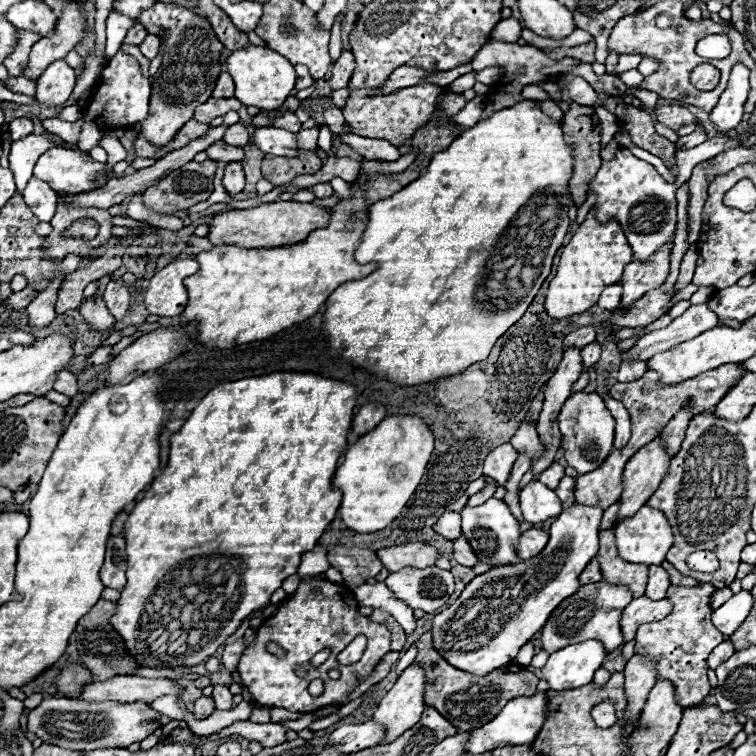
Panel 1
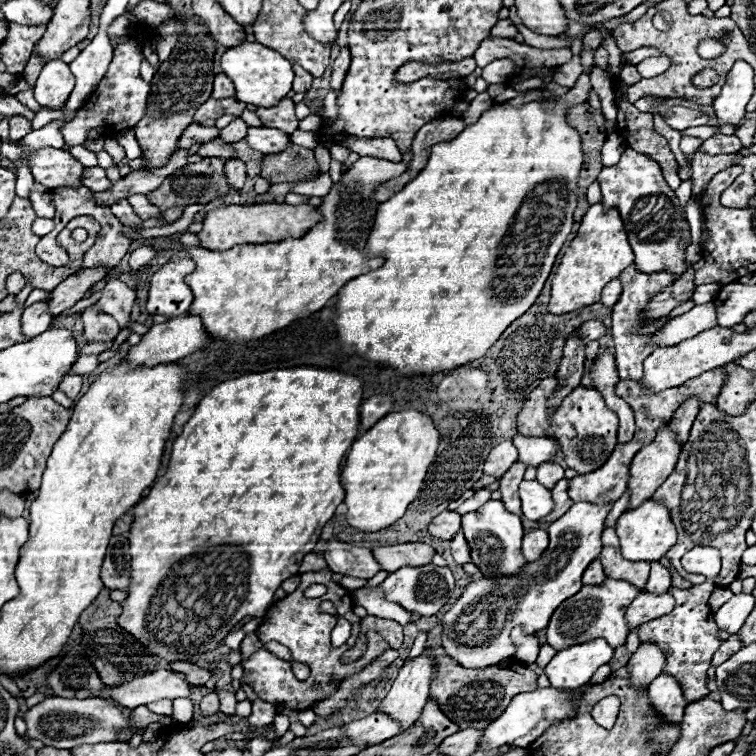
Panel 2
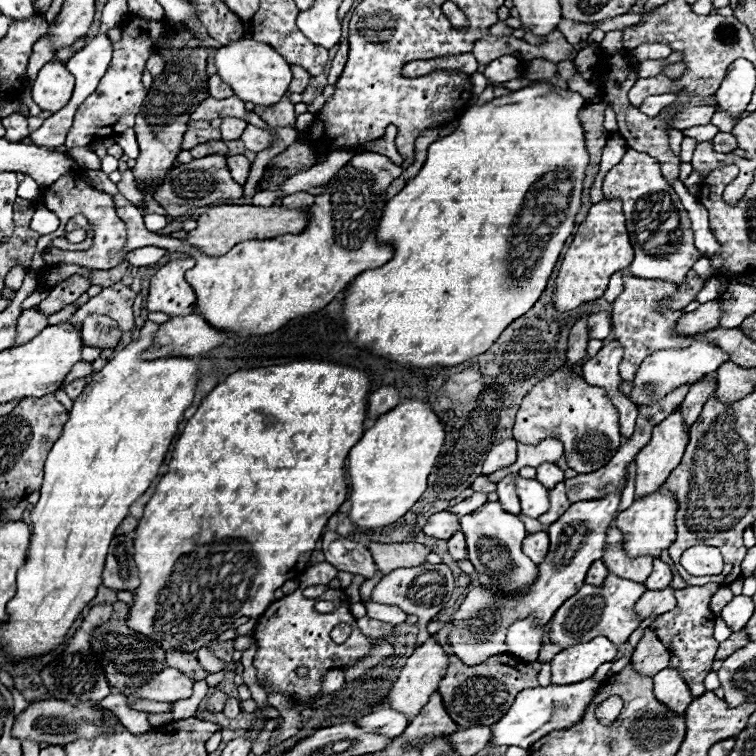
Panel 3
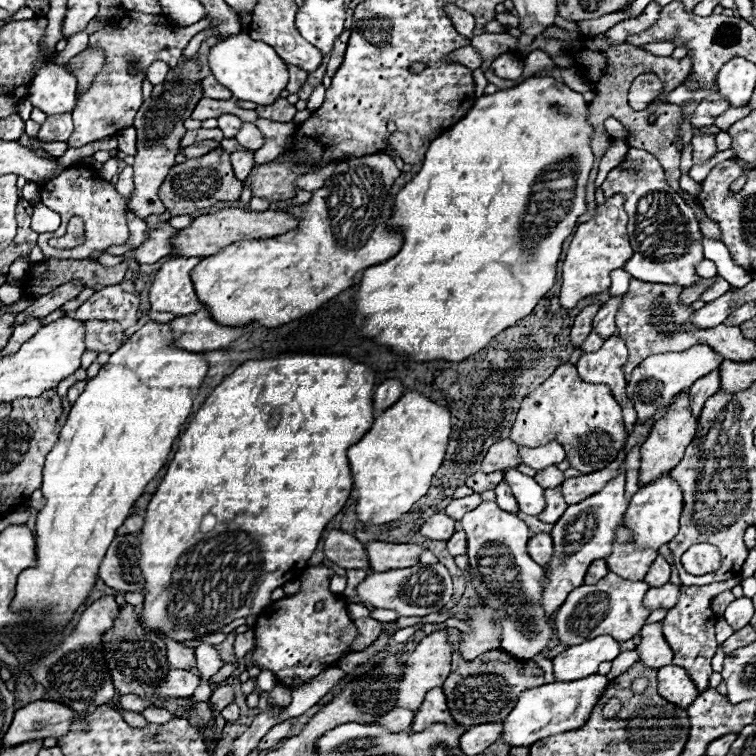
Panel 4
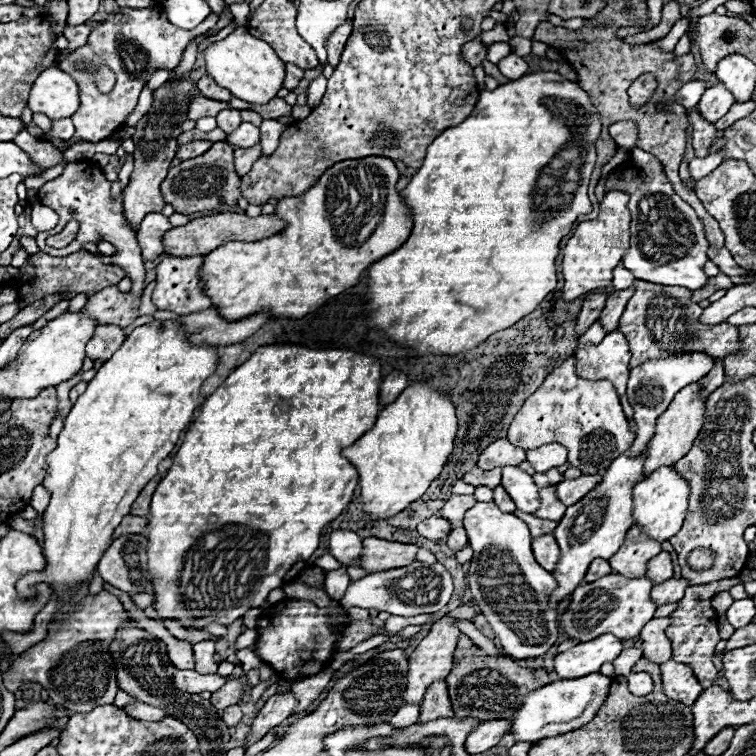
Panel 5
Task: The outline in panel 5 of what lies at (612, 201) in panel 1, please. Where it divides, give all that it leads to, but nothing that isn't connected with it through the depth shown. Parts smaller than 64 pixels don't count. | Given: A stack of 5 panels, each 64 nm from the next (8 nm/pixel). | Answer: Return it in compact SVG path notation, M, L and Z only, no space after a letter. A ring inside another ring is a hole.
M632 148L628 162L618 172L608 176L606 190L622 190L630 196L630 250L622 264L634 274L634 278L664 286L684 286L688 290L698 290L706 284L708 276L702 272L702 266L708 260L708 242L702 222L692 206L672 190L662 164L652 154ZM646 202L650 206L648 212L642 208Z

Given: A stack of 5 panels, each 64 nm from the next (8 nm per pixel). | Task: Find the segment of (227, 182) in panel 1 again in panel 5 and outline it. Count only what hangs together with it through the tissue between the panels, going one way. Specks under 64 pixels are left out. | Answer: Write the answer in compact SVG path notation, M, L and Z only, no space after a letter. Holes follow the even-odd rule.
M260 144L258 146L252 146L252 148L236 148L234 150L234 164L236 164L236 172L240 176L248 174L252 164L258 160L260 156Z

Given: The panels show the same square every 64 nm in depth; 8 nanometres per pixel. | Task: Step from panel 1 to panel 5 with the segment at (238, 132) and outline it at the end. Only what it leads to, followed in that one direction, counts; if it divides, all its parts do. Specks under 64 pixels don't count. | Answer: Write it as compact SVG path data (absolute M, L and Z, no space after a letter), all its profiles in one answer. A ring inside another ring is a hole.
M234 108L220 112L220 114L216 116L216 120L218 120L218 126L220 126L226 134L232 132L232 128L236 128L236 124L242 122L242 120L240 120L240 112L234 110Z

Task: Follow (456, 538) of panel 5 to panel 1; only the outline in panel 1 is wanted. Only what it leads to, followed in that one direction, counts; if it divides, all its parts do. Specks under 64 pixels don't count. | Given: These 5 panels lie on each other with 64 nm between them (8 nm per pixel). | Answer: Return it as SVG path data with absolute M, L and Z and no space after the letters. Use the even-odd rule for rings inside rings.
M460 536L458 540L454 540L454 558L458 560L458 564L462 566L476 566L478 560L476 560L476 554L472 552L472 546L468 544L468 540L464 540L464 536Z

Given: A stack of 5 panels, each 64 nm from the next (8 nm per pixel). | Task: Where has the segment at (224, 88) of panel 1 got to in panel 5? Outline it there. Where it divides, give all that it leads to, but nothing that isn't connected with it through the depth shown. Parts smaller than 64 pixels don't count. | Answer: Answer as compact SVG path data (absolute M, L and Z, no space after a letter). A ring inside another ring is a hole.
M202 76L200 80L198 80L198 90L200 90L200 94L202 96L206 96L206 98L212 98L212 100L220 100L220 102L230 102L230 98L232 98L232 94L228 92L228 90L224 90L224 88L220 88L210 76Z

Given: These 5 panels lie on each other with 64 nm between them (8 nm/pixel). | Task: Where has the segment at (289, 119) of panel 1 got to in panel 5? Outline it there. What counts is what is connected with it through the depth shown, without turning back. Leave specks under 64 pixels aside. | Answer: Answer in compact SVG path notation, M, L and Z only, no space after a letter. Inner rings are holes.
M274 98L268 104L262 106L254 106L254 104L246 104L246 108L258 112L260 116L264 116L266 120L280 120L282 116L290 116L292 114L292 106L284 102L284 98Z

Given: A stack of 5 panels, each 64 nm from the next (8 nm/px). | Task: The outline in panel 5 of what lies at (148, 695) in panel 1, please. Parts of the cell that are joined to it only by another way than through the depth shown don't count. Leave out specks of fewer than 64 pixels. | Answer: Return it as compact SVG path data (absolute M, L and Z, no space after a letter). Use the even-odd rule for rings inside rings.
M178 670L176 676L172 678L172 688L176 692L196 692L200 694L202 690L216 692L216 688L222 688L228 678L220 678L218 674L198 674L196 670Z

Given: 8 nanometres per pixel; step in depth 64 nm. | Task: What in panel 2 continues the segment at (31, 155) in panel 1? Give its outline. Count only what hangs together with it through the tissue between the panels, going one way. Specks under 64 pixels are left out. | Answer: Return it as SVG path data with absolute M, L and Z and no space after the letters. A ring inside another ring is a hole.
M56 120L40 130L32 130L28 136L18 140L20 148L24 148L24 152L36 152L36 148L62 148L64 140L60 134L60 126L64 122L66 120ZM18 164L14 170L16 170L16 194L20 198L26 198L30 186L34 184L30 168L28 168L28 164Z

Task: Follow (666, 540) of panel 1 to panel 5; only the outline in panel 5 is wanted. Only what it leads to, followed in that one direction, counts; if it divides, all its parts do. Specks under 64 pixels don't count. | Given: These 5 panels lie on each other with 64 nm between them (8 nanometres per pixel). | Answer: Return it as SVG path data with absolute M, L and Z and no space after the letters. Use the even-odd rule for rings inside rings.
M674 466L660 468L648 478L644 478L634 488L634 526L640 526L642 532L656 542L666 542L680 530L686 510L688 510L688 482L680 478Z

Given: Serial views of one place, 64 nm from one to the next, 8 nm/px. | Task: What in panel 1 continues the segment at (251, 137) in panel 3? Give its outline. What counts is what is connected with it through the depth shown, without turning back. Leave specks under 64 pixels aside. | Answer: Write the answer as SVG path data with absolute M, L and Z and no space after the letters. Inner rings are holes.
M256 128L254 130L254 144L264 154L286 156L286 158L296 158L300 154L296 134L282 130L282 128Z

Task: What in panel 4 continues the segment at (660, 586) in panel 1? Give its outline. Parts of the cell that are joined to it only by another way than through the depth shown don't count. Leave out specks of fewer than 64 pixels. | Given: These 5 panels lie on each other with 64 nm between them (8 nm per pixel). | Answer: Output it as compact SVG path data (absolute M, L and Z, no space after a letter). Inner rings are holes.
M658 556L658 558L654 560L654 564L650 566L650 572L646 574L644 580L646 580L650 586L668 584L668 580L670 580L670 564L668 564L662 556Z

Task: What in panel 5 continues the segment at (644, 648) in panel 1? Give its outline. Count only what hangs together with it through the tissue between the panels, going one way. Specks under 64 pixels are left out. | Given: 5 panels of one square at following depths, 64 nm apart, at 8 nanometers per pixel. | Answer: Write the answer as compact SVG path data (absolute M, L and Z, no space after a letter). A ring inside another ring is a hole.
M724 582L720 584L702 584L702 586L688 586L686 588L686 594L684 598L678 602L678 608L670 614L672 618L672 624L666 628L666 636L670 638L672 642L672 650L674 650L674 660L676 662L682 662L682 664L688 664L694 672L694 676L700 680L702 688L708 688L714 684L716 680L716 674L718 670L714 668L712 664L712 656L714 656L714 648L720 640L718 636L718 628L716 628L716 622L718 622L718 616L716 612L712 610L710 606L710 600L716 592L724 590Z

